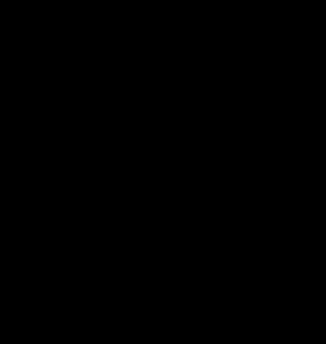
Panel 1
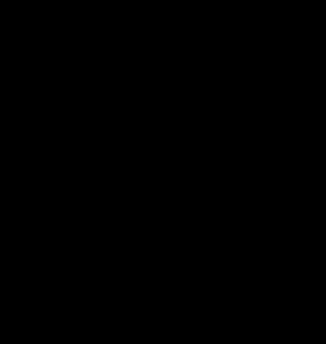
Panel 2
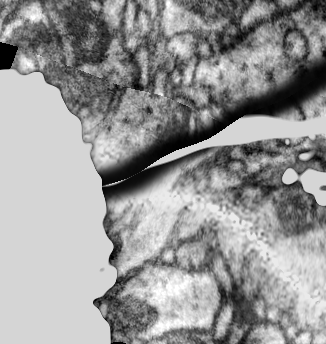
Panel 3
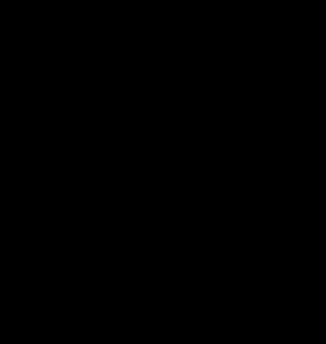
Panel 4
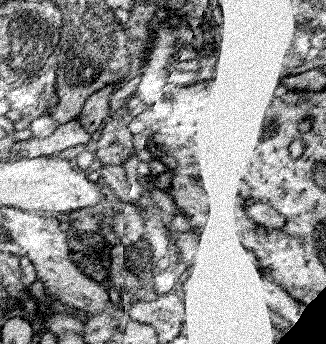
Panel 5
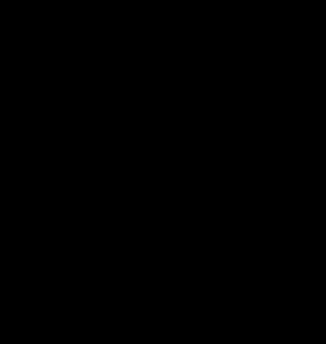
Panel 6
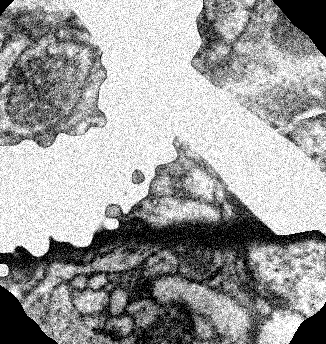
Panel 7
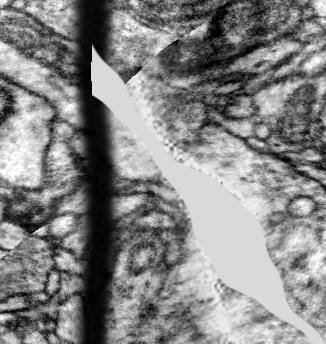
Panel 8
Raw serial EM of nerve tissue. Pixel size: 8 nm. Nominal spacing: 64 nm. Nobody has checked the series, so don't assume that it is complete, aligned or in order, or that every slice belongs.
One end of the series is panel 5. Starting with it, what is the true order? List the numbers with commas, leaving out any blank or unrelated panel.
5, 8, 3, 7

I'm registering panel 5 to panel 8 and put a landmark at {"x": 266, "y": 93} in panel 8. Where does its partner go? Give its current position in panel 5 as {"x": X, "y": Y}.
{"x": 145, "y": 86}

